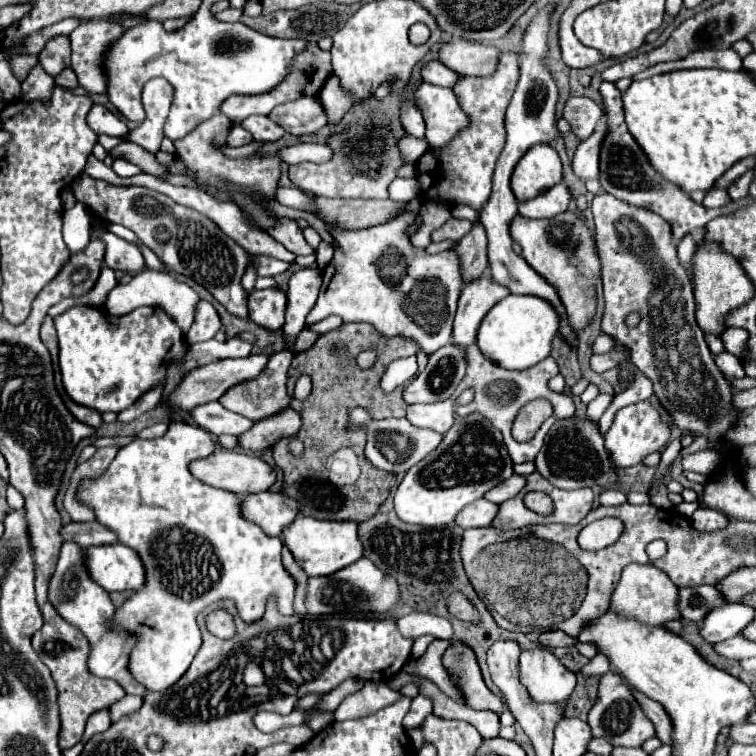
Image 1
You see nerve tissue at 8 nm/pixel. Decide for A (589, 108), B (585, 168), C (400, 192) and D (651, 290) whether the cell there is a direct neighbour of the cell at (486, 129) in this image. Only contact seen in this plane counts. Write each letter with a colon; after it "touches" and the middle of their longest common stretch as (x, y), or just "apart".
A: apart
B: apart
C: touches (418, 186)
D: apart

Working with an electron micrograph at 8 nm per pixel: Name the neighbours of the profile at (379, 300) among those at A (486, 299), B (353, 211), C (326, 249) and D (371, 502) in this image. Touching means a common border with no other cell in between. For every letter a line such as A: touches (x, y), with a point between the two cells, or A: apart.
A: touches (455, 311)
B: touches (362, 227)
C: touches (329, 261)
D: touches (390, 336)

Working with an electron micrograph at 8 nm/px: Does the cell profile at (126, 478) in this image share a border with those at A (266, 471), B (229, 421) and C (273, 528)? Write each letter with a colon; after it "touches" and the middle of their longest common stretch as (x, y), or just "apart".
A: touches (207, 483)
B: touches (206, 430)
C: touches (256, 523)

